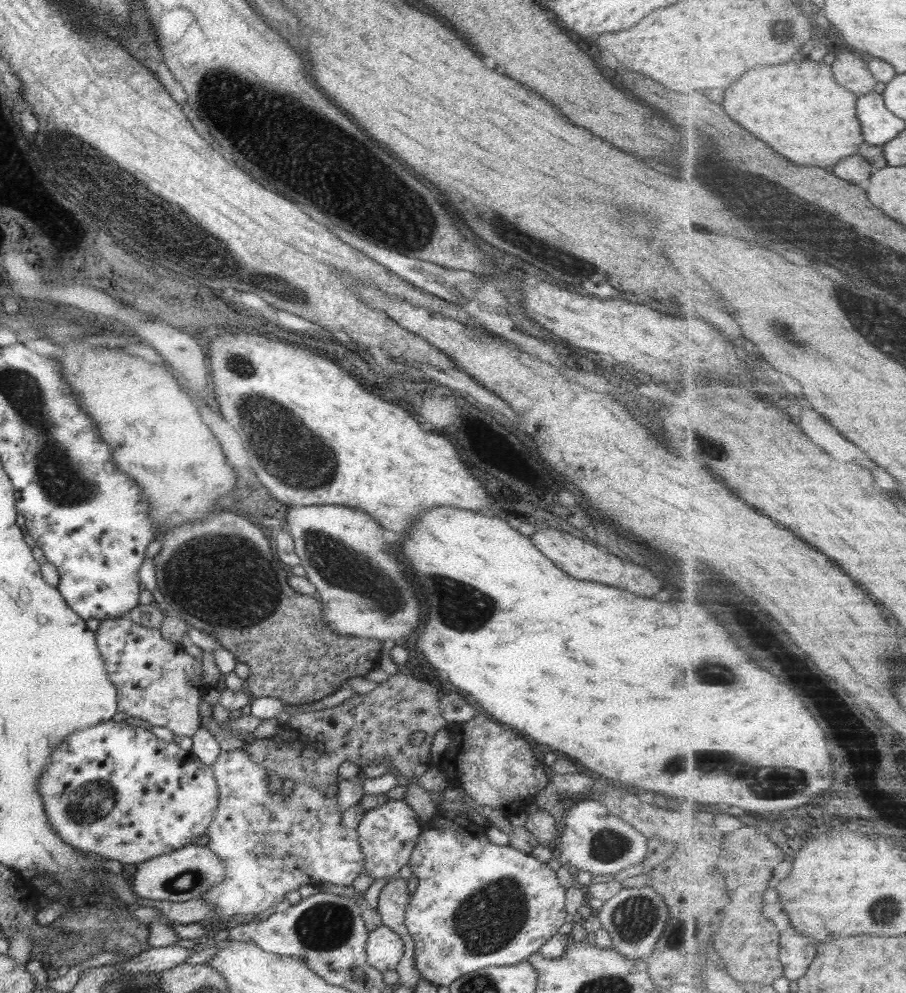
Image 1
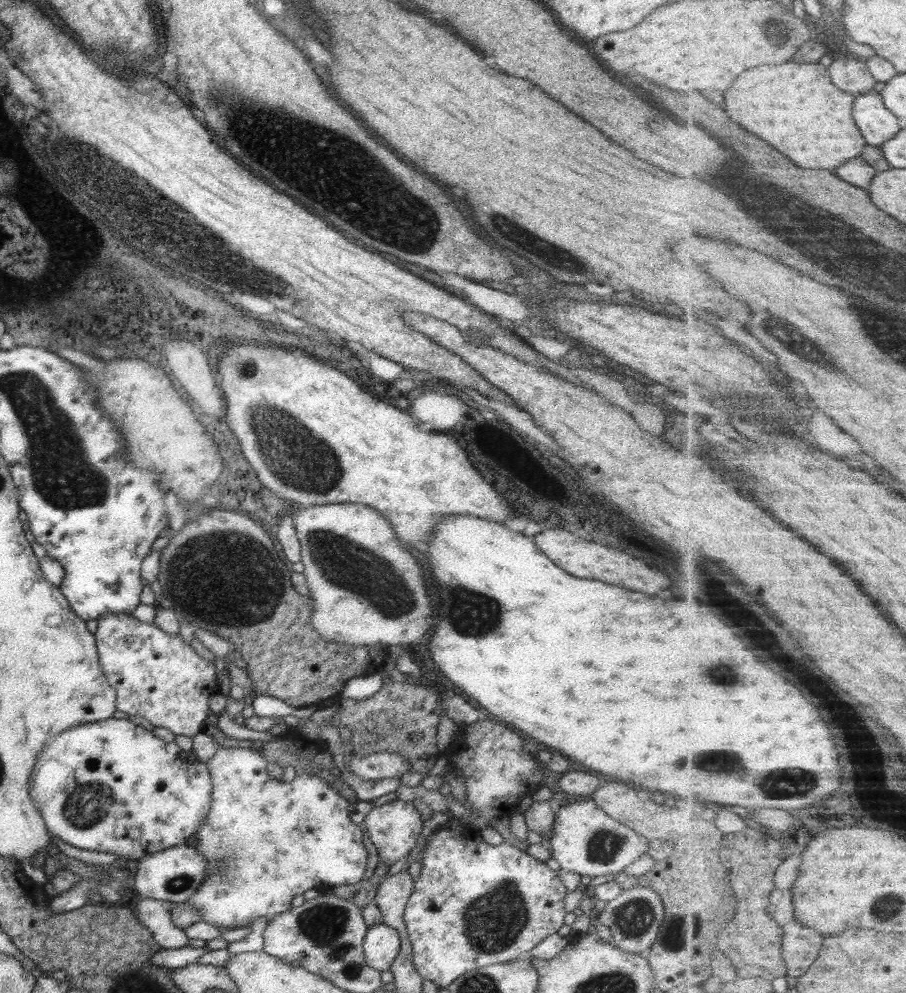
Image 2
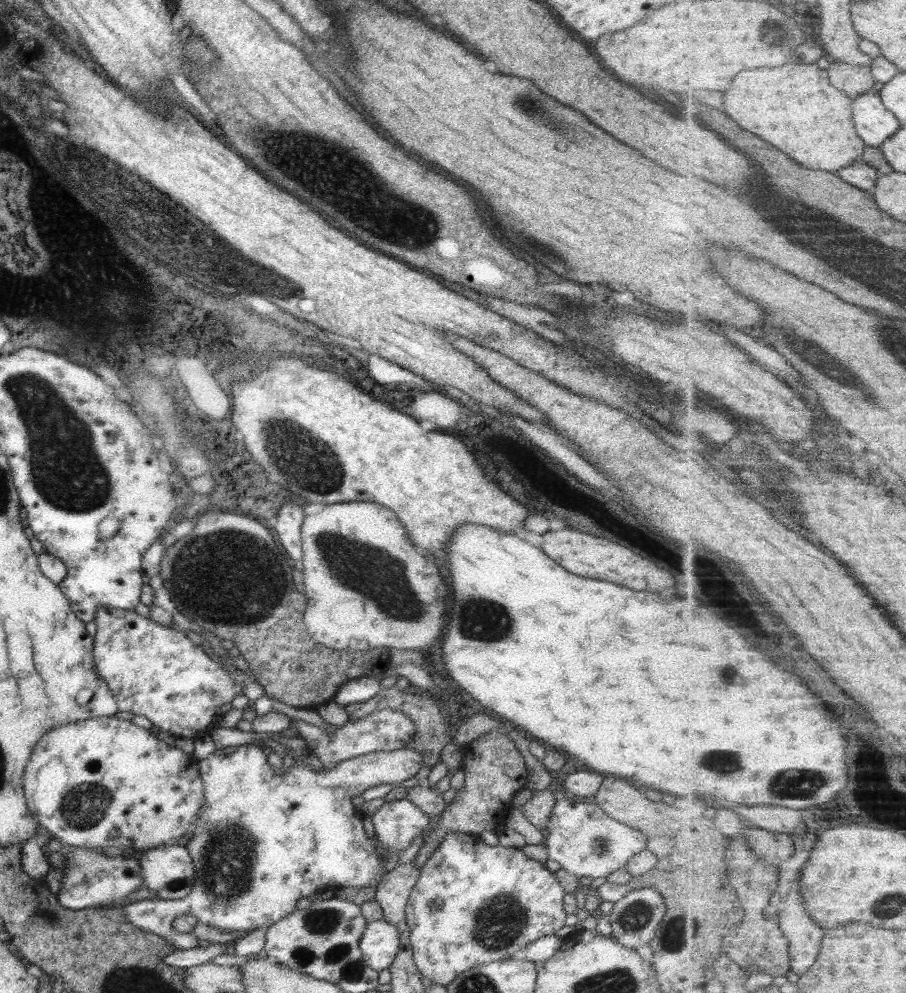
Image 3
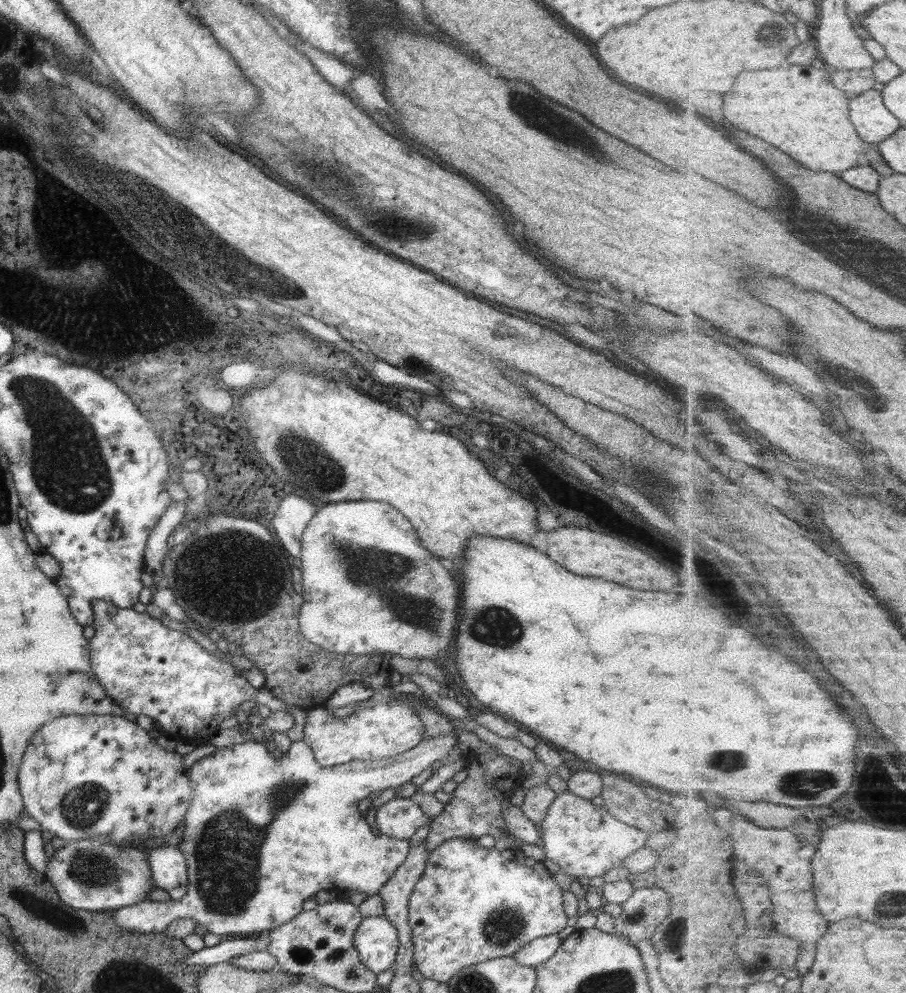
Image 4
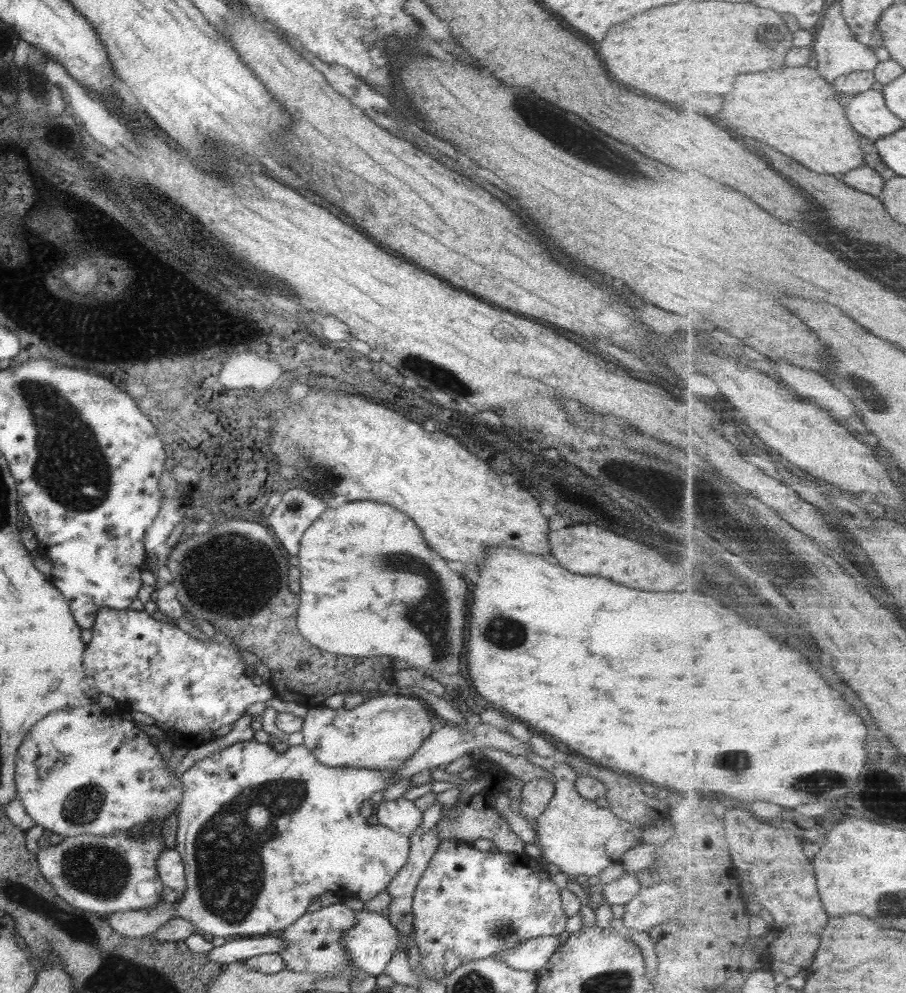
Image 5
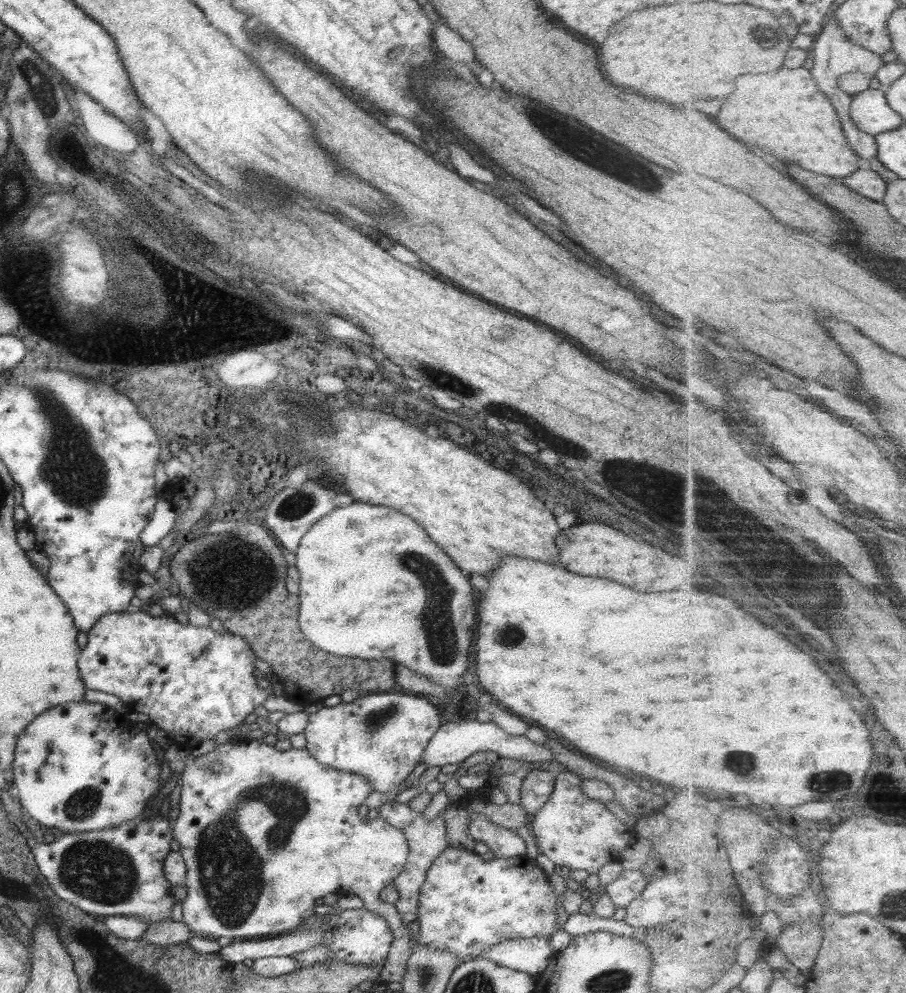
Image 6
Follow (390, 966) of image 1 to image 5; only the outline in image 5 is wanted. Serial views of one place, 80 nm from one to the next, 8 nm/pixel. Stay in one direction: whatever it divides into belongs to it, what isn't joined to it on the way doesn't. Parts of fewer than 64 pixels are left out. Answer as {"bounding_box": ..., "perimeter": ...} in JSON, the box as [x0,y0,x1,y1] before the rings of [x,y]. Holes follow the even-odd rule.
{"bounding_box":[341,910,398,977],"perimeter":[[[358,910],[355,922],[351,930],[342,934],[341,946],[355,968],[377,977],[397,949],[398,932],[381,913]]]}

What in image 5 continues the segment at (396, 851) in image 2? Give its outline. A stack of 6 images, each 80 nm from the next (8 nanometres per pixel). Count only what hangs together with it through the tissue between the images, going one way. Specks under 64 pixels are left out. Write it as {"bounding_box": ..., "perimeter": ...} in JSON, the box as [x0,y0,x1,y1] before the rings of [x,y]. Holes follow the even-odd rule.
{"bounding_box":[372,796,422,838],"perimeter":[[[403,796],[394,800],[382,801],[375,806],[377,812],[372,817],[372,821],[407,838],[421,823],[422,813],[412,801]]]}

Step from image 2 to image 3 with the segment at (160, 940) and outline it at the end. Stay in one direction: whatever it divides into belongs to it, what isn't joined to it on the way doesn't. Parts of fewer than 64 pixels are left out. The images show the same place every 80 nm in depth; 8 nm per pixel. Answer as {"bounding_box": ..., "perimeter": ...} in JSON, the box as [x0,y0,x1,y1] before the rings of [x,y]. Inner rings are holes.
{"bounding_box":[122,742,421,938],"perimeter":[[[255,742],[248,745],[215,749],[211,754],[207,755],[207,758],[198,761],[198,771],[200,772],[200,777],[204,784],[203,804],[199,808],[199,813],[195,815],[195,821],[193,821],[192,826],[192,837],[185,845],[185,850],[189,852],[189,858],[191,858],[194,864],[193,874],[195,874],[195,881],[193,881],[191,892],[189,892],[187,896],[178,898],[177,900],[161,900],[152,897],[130,903],[122,908],[124,919],[129,921],[133,926],[146,930],[151,934],[156,934],[161,938],[164,938],[166,934],[172,930],[172,926],[170,925],[172,920],[176,916],[182,914],[193,915],[197,922],[225,932],[235,932],[235,930],[245,930],[249,932],[260,926],[265,926],[267,928],[271,923],[286,917],[287,914],[291,914],[291,912],[296,909],[295,903],[299,898],[315,893],[317,889],[377,886],[377,884],[381,882],[383,874],[387,874],[389,870],[397,866],[396,861],[401,853],[389,853],[387,849],[384,849],[385,859],[382,860],[375,853],[375,846],[373,846],[375,842],[369,841],[363,831],[363,817],[357,816],[357,812],[353,809],[349,801],[353,796],[360,795],[365,788],[371,788],[373,785],[393,784],[394,782],[401,782],[401,780],[413,777],[421,766],[420,752],[406,747],[390,751],[377,751],[358,757],[348,758],[347,760],[338,762],[331,769],[324,769],[323,771],[311,771],[311,766],[307,766],[307,768],[305,763],[294,760],[289,771],[283,771],[283,769],[273,771],[273,769],[267,765],[266,756],[263,754],[263,751],[261,751],[261,747]]]}

